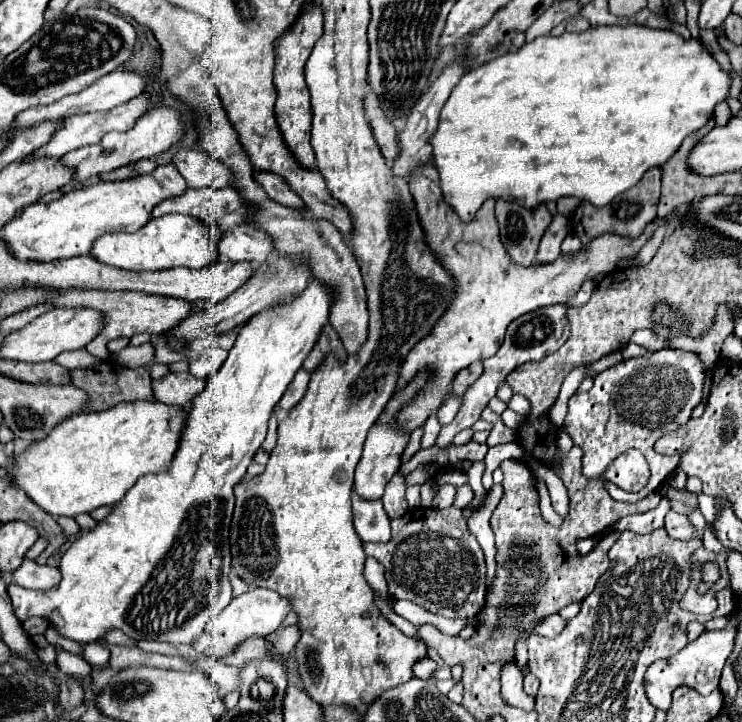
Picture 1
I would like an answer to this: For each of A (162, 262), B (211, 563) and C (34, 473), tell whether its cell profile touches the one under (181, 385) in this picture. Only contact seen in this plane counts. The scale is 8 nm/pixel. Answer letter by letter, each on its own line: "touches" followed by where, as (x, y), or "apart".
A: apart
B: touches (198, 393)
C: touches (170, 404)

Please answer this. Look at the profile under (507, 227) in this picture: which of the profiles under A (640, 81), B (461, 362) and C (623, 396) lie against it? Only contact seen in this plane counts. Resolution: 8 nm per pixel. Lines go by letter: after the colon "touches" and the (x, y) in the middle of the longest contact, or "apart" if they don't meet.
A: touches (519, 204)
B: touches (503, 244)
C: apart

